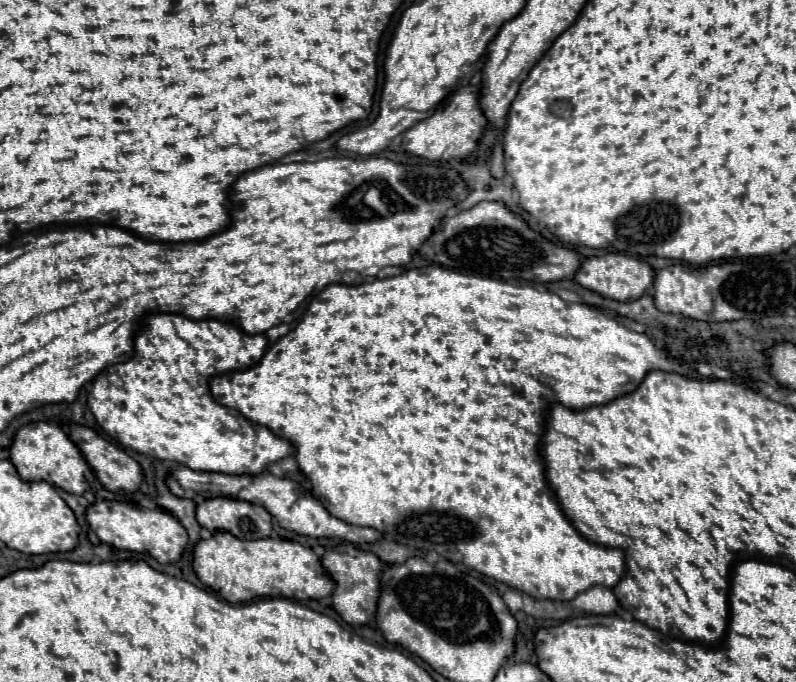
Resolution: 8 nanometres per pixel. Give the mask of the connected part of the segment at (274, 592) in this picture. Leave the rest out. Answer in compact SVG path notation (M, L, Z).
M214 532L212 538L194 546L194 572L202 584L212 588L224 600L238 604L262 596L280 596L290 600L310 600L330 596L334 582L328 578L318 556L298 542L282 538L240 540L228 532Z

